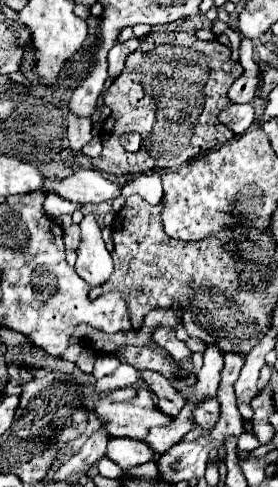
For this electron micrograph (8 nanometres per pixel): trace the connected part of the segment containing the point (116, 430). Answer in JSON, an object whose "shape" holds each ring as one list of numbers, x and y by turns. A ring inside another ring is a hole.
{"shape":[[120,388,114,390,106,396,102,396,96,404,94,404,94,414,96,418,106,424,106,430,110,436,128,436,128,438,138,438,144,440,146,432,154,426,166,426,166,422,172,422,170,416,162,414,152,400,152,394,144,388]]}

